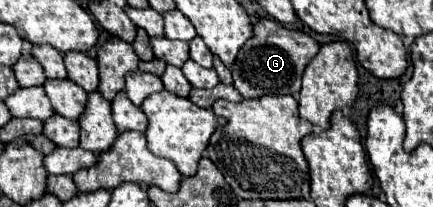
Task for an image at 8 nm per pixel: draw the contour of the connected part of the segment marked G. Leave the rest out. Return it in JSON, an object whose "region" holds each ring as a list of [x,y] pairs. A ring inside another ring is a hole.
{"region":[[[260,20],[254,26],[254,36],[244,44],[232,64],[234,86],[242,98],[260,98],[266,94],[296,94],[302,88],[302,74],[308,62],[318,54],[320,44],[304,32],[290,30],[274,20]]]}

